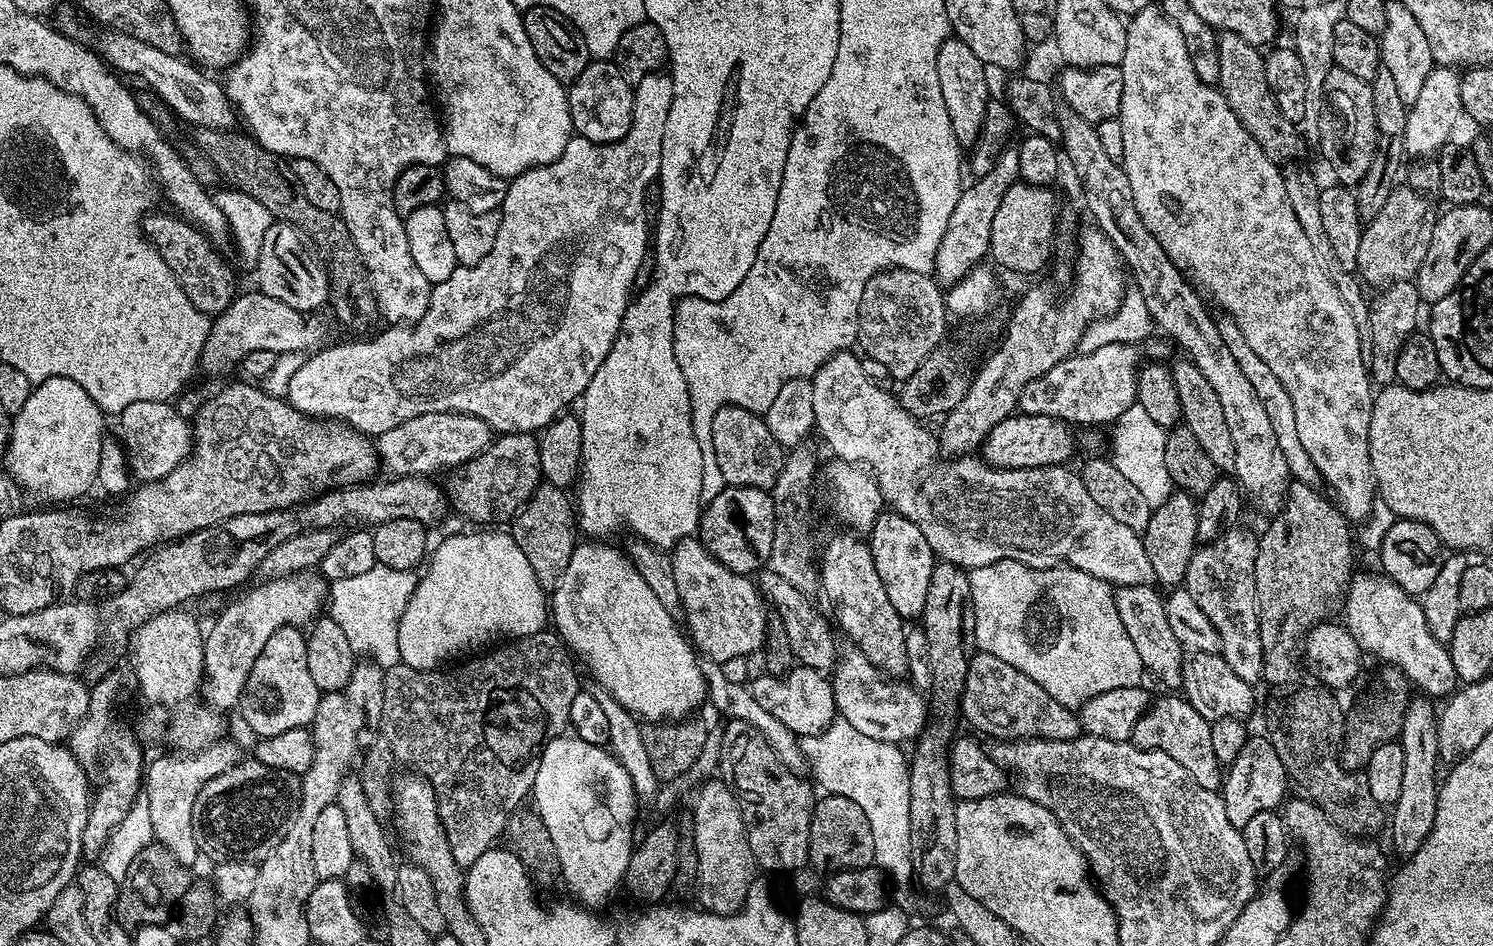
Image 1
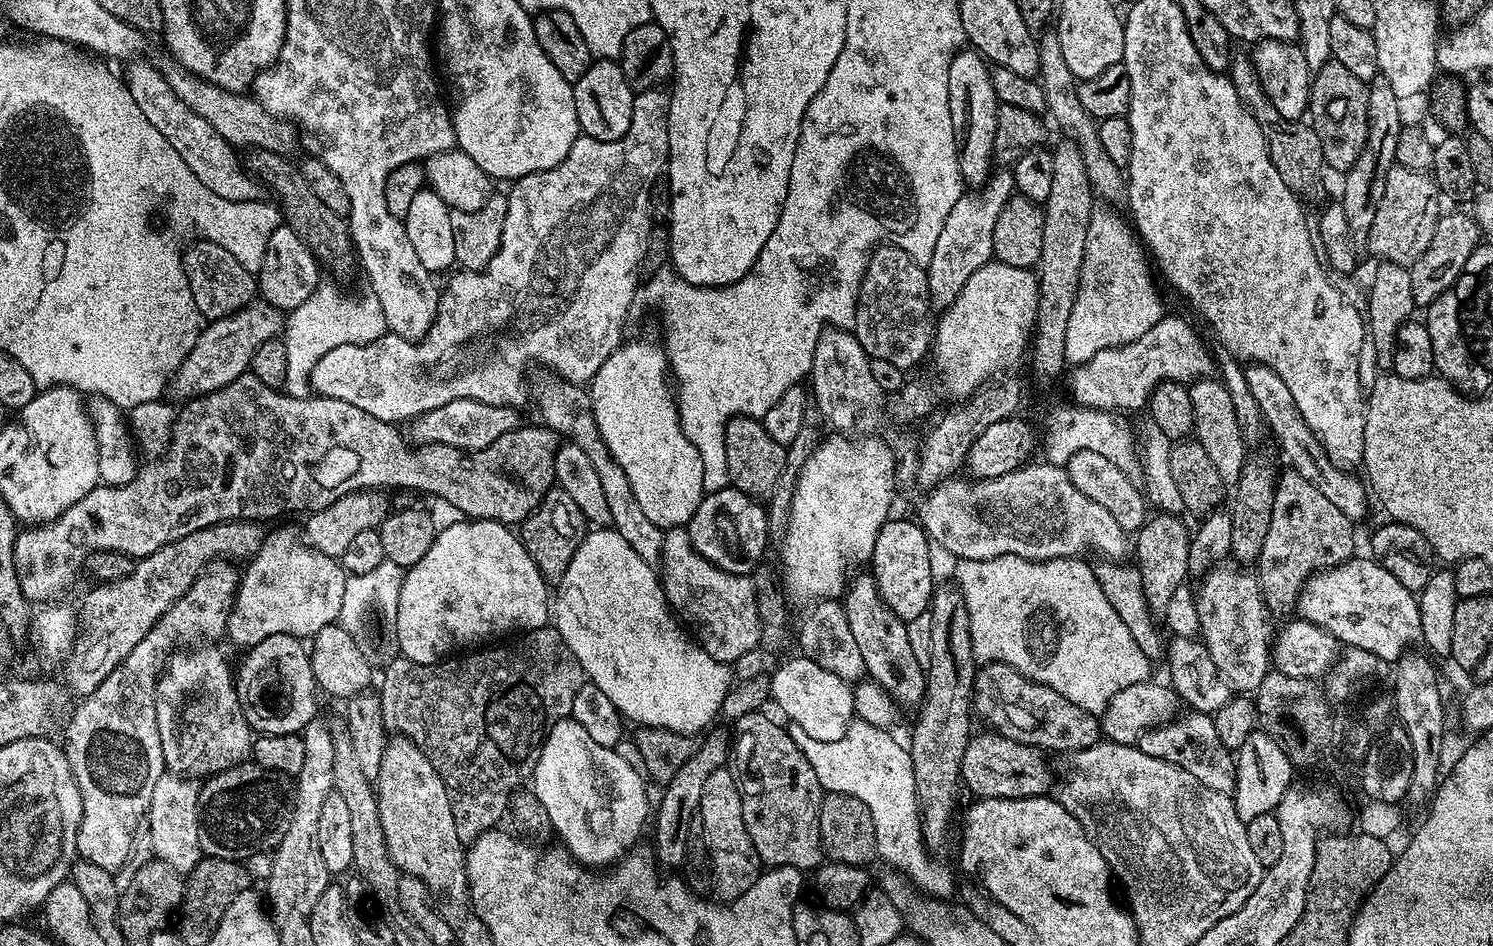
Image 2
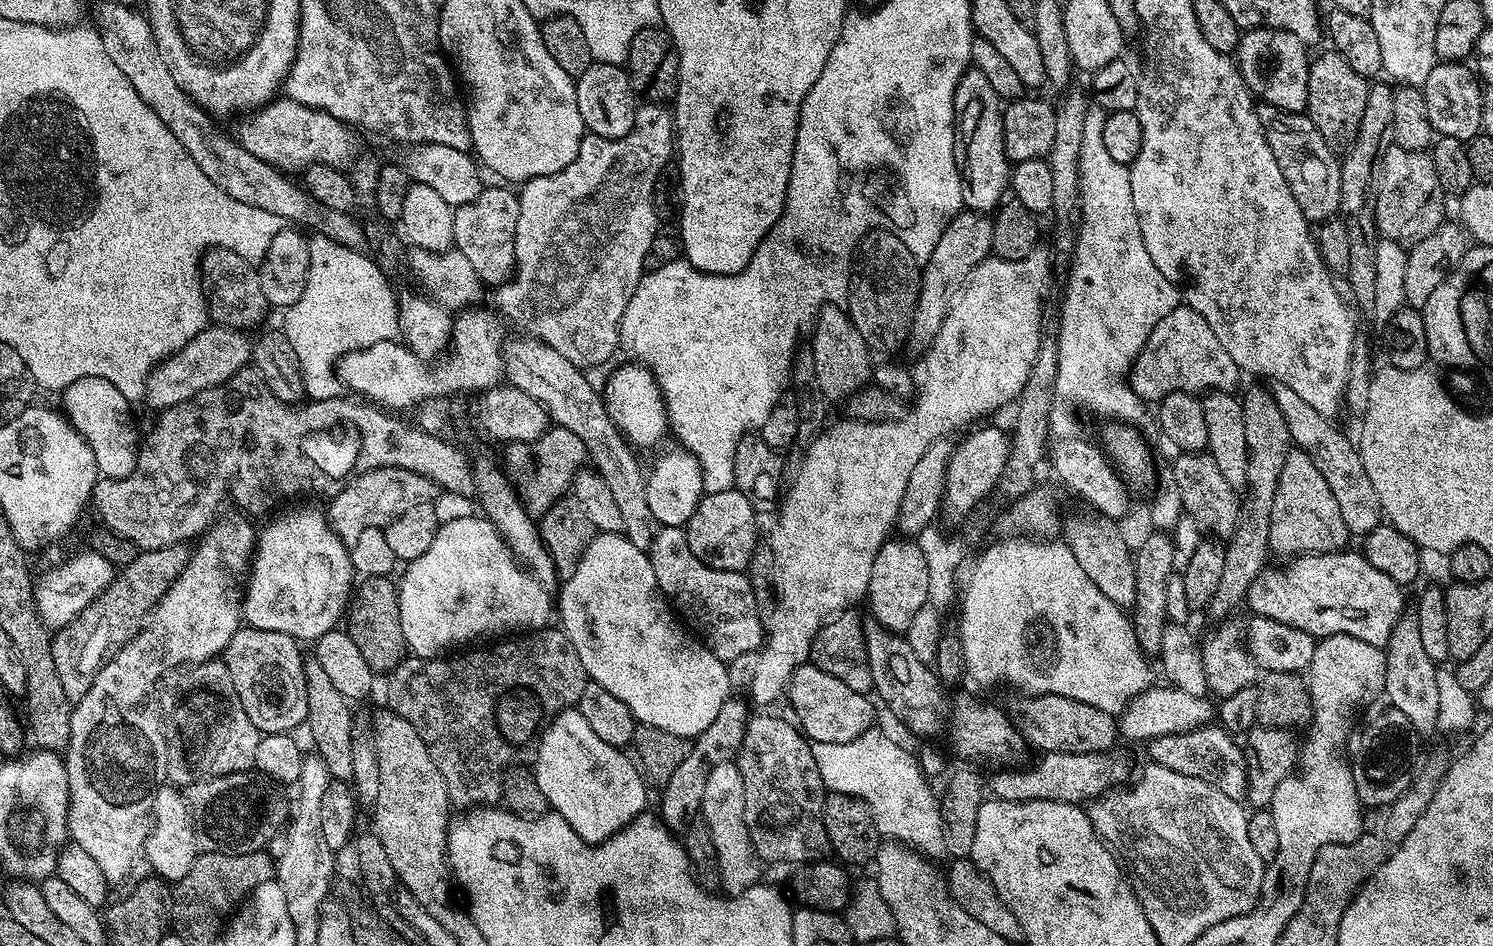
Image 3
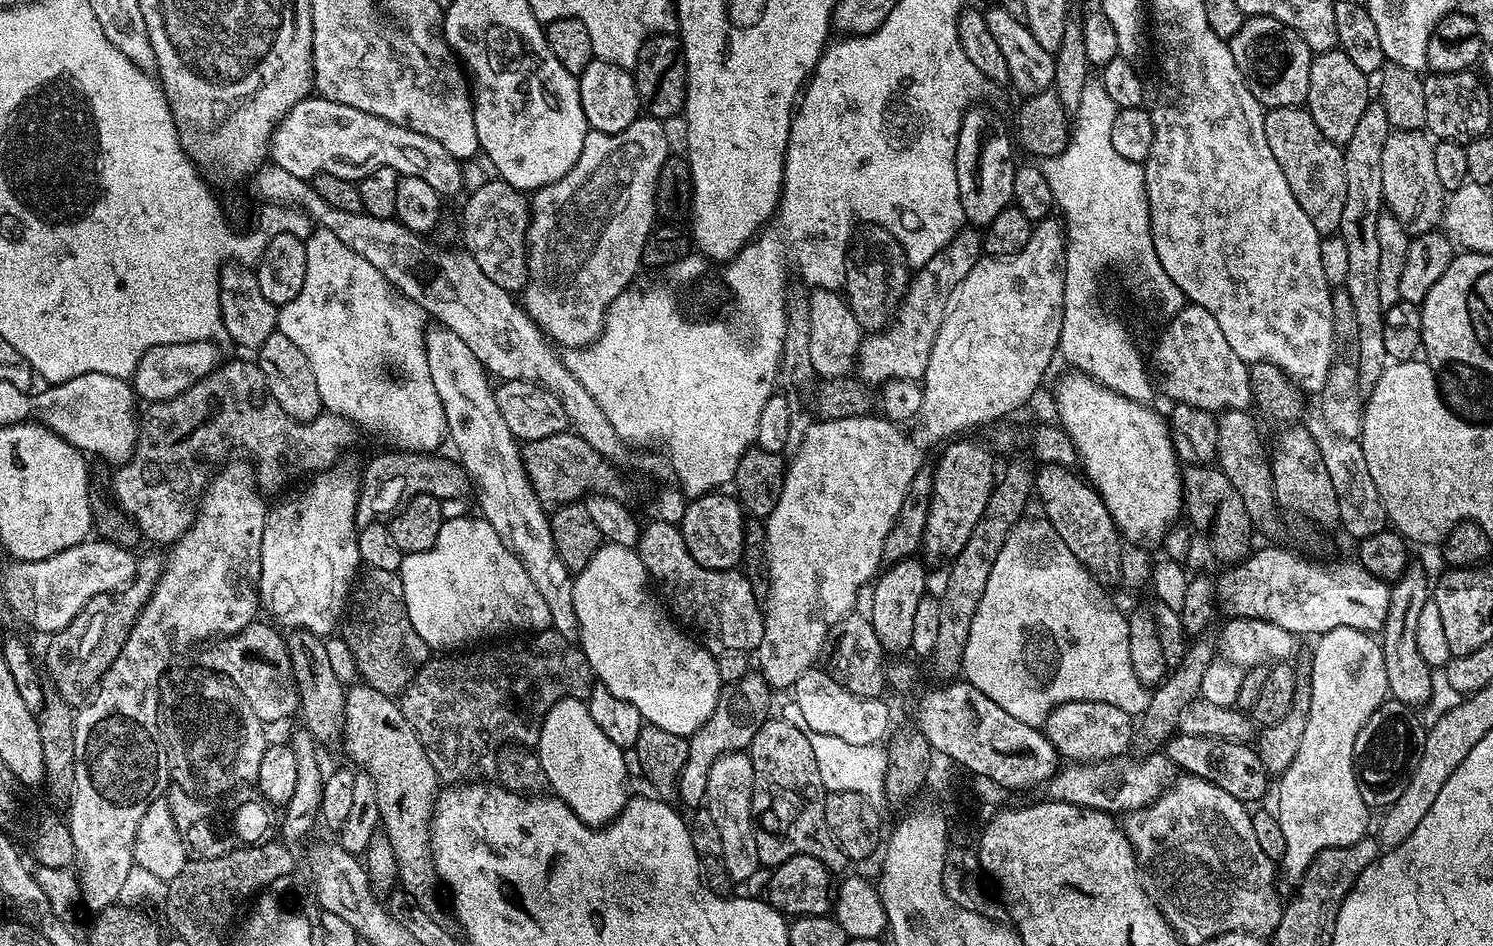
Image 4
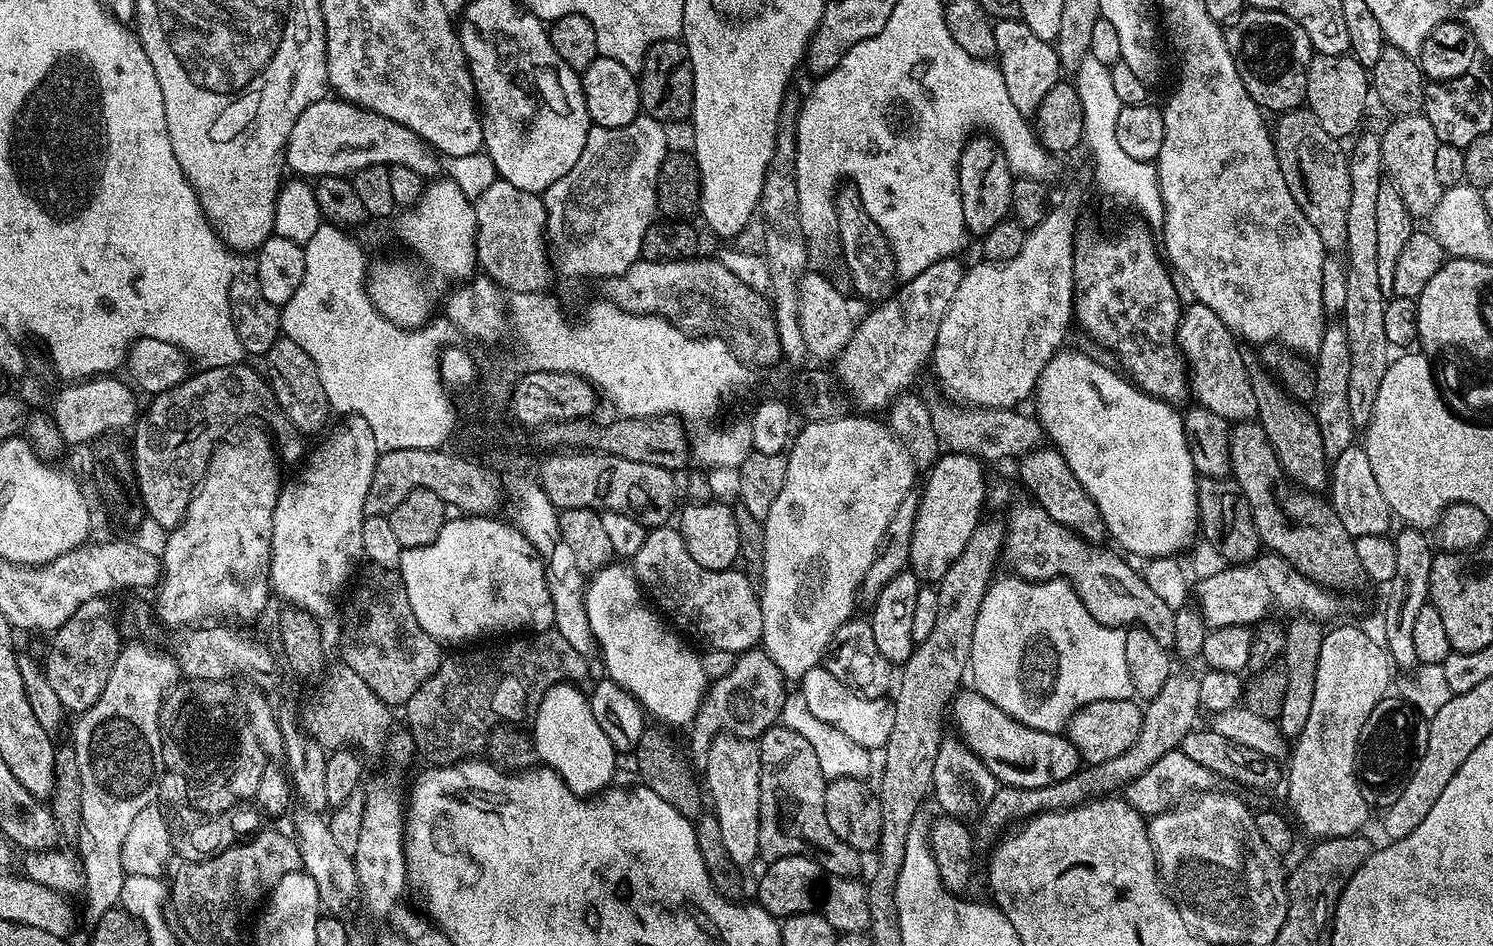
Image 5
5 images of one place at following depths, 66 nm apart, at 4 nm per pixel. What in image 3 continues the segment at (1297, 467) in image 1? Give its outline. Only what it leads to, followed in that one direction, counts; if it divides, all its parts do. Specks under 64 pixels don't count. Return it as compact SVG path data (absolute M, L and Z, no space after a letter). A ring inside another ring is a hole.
M1273 383L1270 391L1276 407L1280 408L1289 427L1291 443L1304 449L1310 458L1316 461L1316 466L1322 470L1326 482L1330 482L1330 490L1334 490L1334 498L1338 498L1338 510L1342 510L1342 518L1346 522L1349 533L1367 534L1382 523L1382 513L1378 494L1374 494L1374 485L1366 478L1366 466L1362 466L1357 445L1352 444L1335 428L1333 421L1327 416L1318 414L1314 406L1302 402L1294 390L1285 384Z

